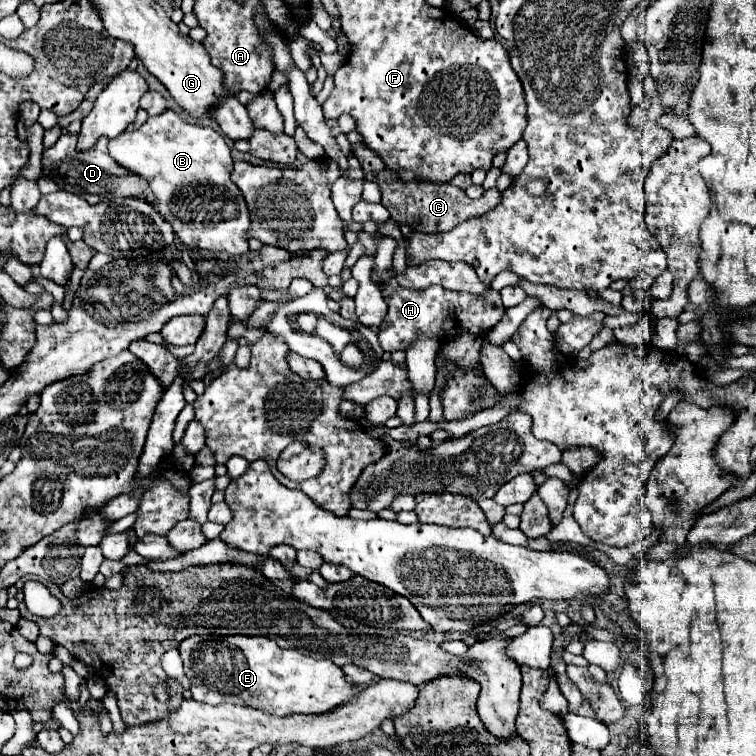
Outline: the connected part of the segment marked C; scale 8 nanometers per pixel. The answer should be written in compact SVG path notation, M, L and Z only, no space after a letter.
M354 144L352 152L362 164L364 178L370 182L376 182L380 186L382 206L390 212L392 220L396 220L398 224L406 224L412 230L446 232L446 230L454 228L456 224L460 224L462 220L478 218L478 216L494 210L500 202L500 192L496 188L484 192L482 198L472 200L464 194L464 190L460 190L452 184L430 184L430 182L418 182L418 180L416 182L404 182L396 172L390 172L390 168L386 168L382 164L382 158L374 150L370 150L364 144Z

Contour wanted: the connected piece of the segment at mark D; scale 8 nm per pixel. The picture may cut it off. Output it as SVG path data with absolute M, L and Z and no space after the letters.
M64 134L58 138L58 142L44 150L42 154L42 164L44 164L44 176L54 180L60 190L68 190L72 194L82 196L84 200L88 200L90 204L98 204L102 200L114 200L114 198L140 198L146 200L148 204L154 204L154 194L150 192L148 184L132 174L126 172L120 164L114 162L114 158L110 158L108 154L108 142L110 138L100 138L96 142L96 146L88 152L78 152L76 150L76 134Z

